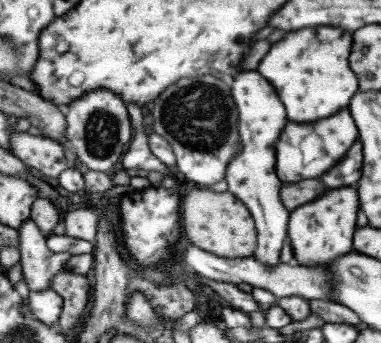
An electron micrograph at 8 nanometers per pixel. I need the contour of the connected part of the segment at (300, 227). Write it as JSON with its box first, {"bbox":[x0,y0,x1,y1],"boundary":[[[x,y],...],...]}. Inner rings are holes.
{"bbox":[288,186,358,268],"boundary":[[[342,186],[328,190],[326,194],[318,196],[312,202],[306,202],[288,216],[288,238],[292,246],[292,264],[314,268],[326,266],[336,258],[352,252],[352,236],[356,230],[356,212],[358,206],[358,192],[354,186]]]}

